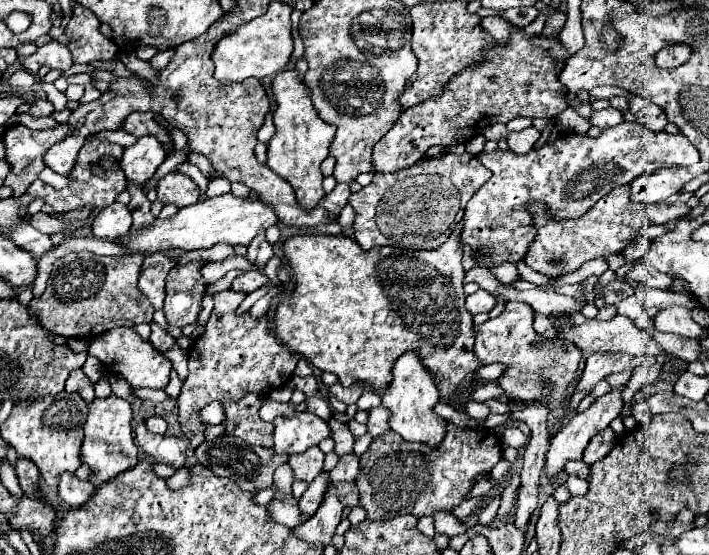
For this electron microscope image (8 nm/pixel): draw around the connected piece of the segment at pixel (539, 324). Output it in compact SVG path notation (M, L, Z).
M532 310L532 312L534 312L534 330L536 330L538 334L542 334L544 338L554 338L554 336L556 336L556 330L554 330L554 326L552 326L550 316L540 314L540 312L536 312L536 310Z

